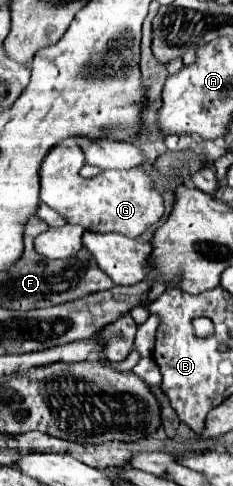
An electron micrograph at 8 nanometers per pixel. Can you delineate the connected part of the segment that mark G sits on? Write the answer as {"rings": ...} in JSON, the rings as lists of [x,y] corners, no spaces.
{"rings":[[[68,138],[50,150],[50,154],[44,158],[42,168],[40,168],[40,200],[44,204],[48,204],[50,208],[54,208],[56,212],[64,214],[68,218],[68,224],[80,224],[86,230],[100,232],[100,234],[118,232],[118,234],[124,234],[128,238],[138,238],[140,234],[144,234],[152,224],[156,224],[162,218],[162,214],[164,214],[162,192],[154,186],[152,178],[144,170],[140,170],[140,168],[134,168],[134,170],[102,170],[94,178],[82,178],[78,174],[78,170],[82,166],[84,166],[84,152],[74,138]]]}

